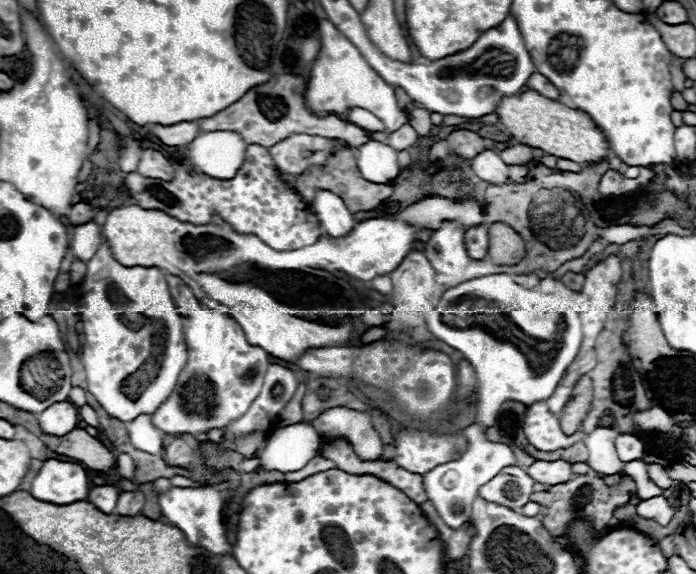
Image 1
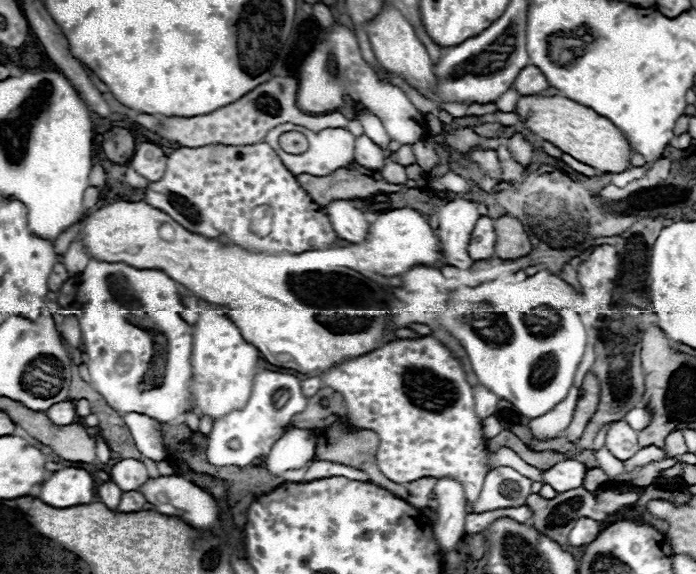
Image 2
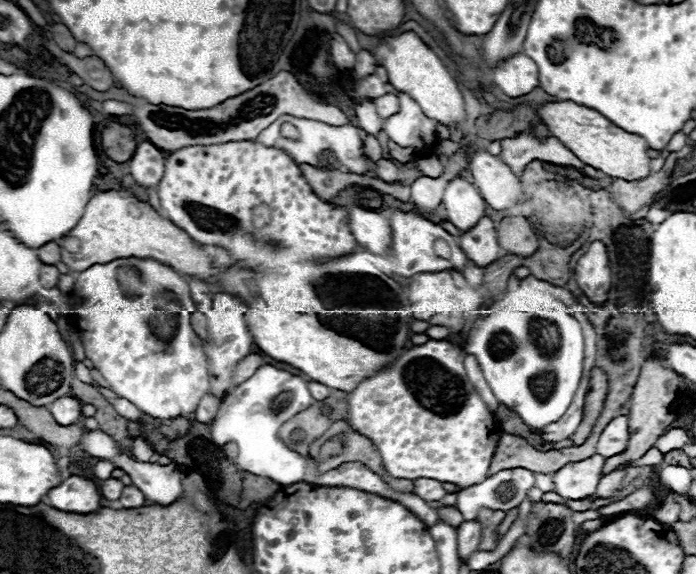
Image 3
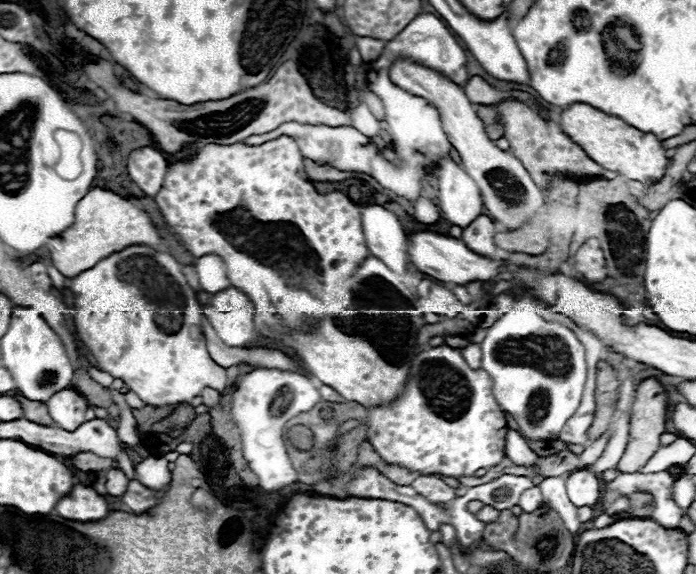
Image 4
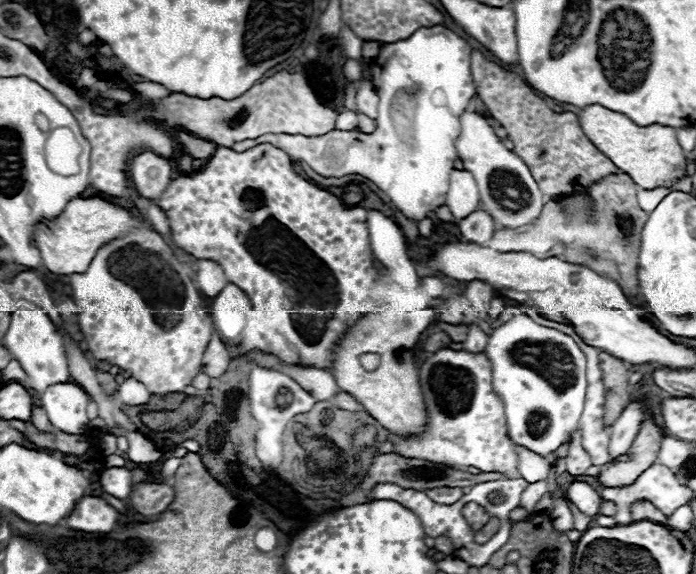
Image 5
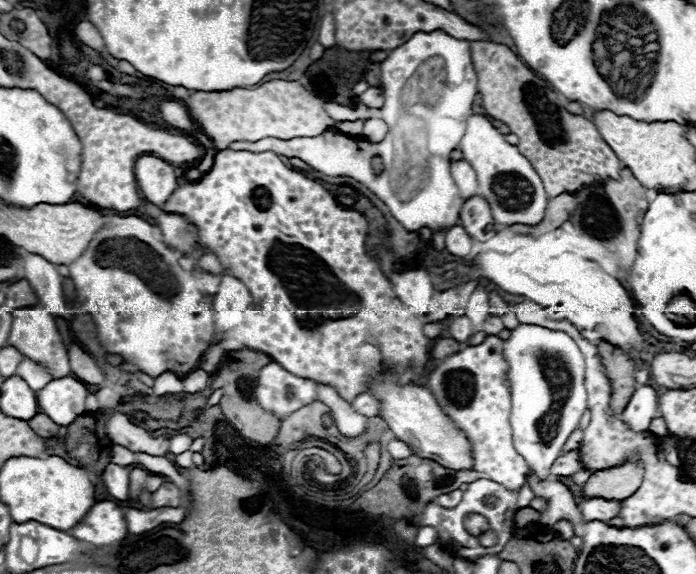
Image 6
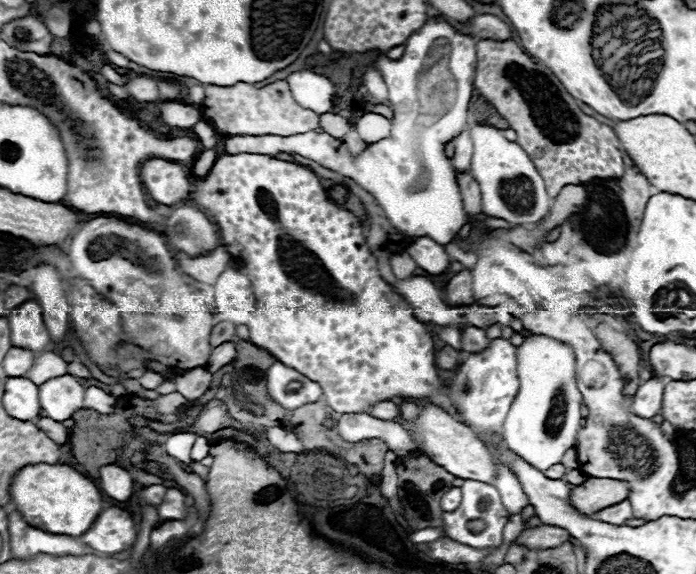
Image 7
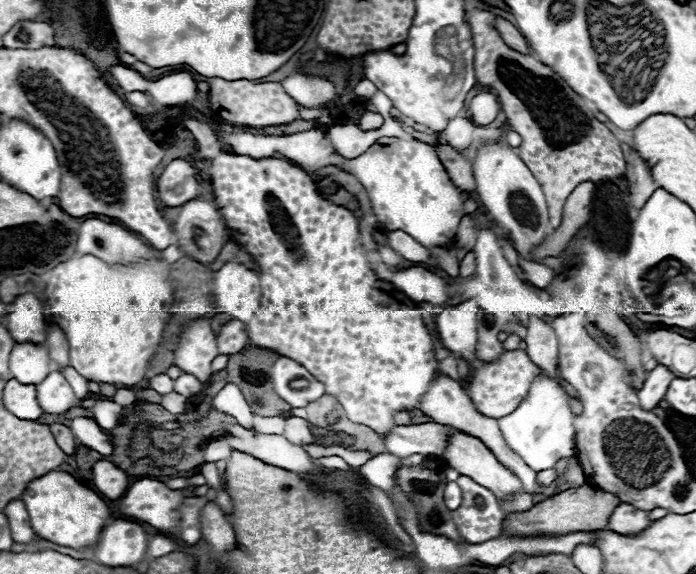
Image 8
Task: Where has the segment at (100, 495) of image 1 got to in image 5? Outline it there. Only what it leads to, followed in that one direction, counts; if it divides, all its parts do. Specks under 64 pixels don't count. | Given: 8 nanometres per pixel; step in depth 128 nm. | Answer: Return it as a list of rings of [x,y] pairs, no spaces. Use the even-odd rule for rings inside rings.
[[[106,468],[100,474],[100,484],[104,492],[112,494],[114,498],[128,498],[132,488],[132,472],[128,468]]]

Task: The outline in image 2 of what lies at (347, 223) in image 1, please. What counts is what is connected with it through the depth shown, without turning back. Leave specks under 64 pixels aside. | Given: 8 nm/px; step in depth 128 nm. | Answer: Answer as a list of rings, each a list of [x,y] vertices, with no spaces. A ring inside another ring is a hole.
[[[336,200],[330,206],[326,206],[324,210],[328,212],[330,222],[342,240],[358,244],[368,238],[370,218],[366,216],[366,212],[354,208],[346,200]]]

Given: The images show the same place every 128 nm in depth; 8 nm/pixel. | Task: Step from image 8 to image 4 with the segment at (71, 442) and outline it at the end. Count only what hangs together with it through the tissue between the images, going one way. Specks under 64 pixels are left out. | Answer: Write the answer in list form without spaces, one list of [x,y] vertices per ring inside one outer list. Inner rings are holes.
[[[16,394],[16,398],[22,402],[22,410],[24,410],[24,418],[30,422],[38,422],[42,426],[56,426],[54,420],[50,418],[46,404],[44,402],[30,402],[28,398],[22,398]]]

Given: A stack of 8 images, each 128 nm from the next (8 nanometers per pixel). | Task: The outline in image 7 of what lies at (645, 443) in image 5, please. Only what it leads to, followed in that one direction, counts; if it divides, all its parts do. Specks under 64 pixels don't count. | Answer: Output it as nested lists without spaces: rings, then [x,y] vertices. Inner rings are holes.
[[[588,478],[584,484],[574,486],[574,488],[570,490],[570,504],[572,504],[574,510],[578,510],[580,514],[592,516],[592,514],[596,514],[596,512],[600,512],[600,510],[604,510],[604,508],[608,508],[608,506],[614,506],[614,504],[626,500],[626,496],[628,496],[628,486],[626,486],[626,482],[614,482],[612,478]]]

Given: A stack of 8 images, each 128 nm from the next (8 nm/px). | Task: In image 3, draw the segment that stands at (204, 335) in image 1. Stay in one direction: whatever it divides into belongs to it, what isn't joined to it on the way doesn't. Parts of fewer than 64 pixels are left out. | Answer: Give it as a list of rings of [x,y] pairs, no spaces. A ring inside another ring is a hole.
[[[218,292],[212,298],[212,308],[206,312],[206,320],[208,320],[208,344],[206,344],[206,356],[210,360],[210,368],[212,368],[212,388],[210,394],[216,394],[218,398],[226,398],[232,388],[230,388],[230,376],[232,370],[236,366],[238,360],[242,360],[244,356],[248,356],[252,352],[252,334],[246,326],[246,318],[244,318],[244,304],[228,292]]]

